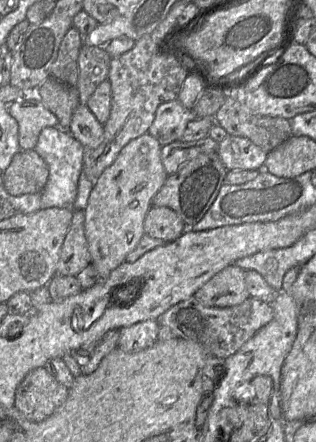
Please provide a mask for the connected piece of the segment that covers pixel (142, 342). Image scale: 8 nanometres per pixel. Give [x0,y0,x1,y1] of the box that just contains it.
[117,319,159,353]

